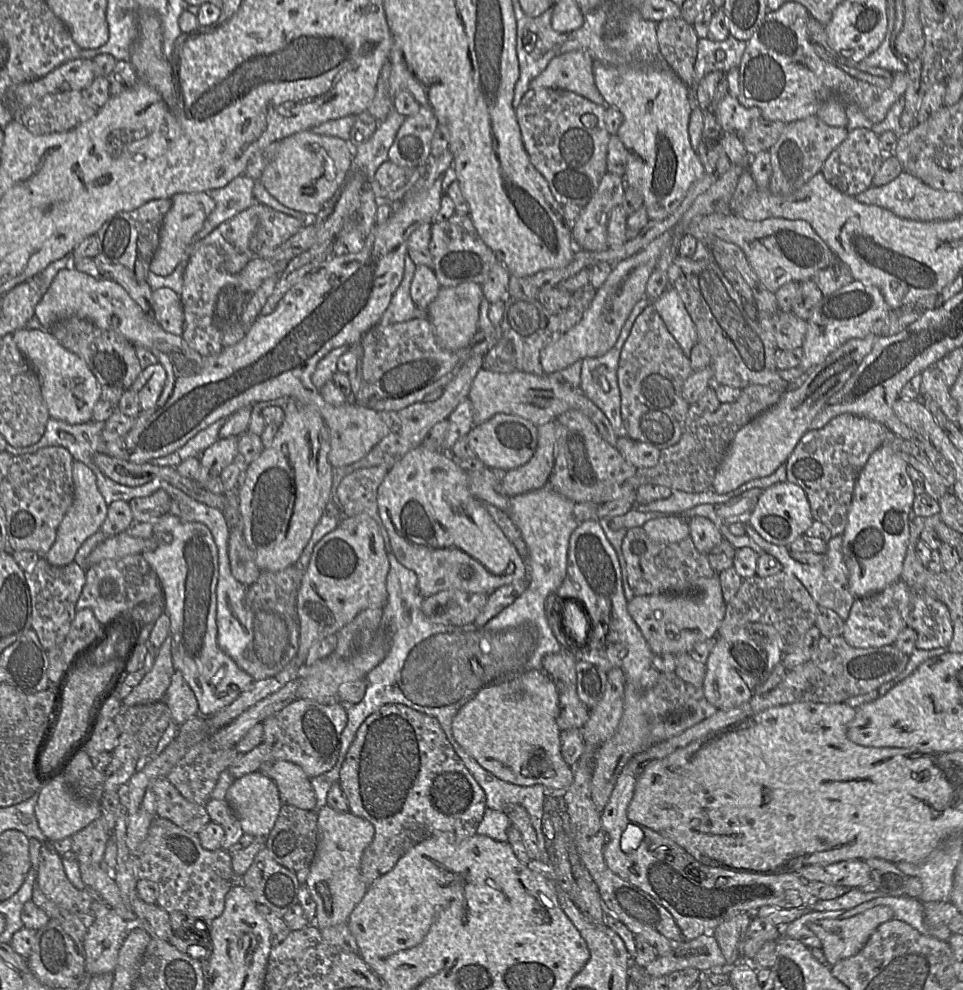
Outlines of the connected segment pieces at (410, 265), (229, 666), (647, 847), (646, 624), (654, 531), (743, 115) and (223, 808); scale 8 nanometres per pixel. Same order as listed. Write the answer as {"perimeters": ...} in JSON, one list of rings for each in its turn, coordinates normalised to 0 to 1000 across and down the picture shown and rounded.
{"perimeters":[[[[422,260],[418,282],[394,326],[398,328],[422,325],[434,320],[434,312],[427,301],[426,290],[433,269]]],[[[177,517],[159,525],[159,541],[168,544],[159,556],[147,562],[163,582],[170,603],[170,615],[177,626],[180,672],[201,699],[207,721],[218,723],[238,713],[261,694],[264,686],[251,677],[226,651],[225,601],[227,558],[219,536],[210,528],[195,527]]],[[[669,758],[647,775],[624,820],[624,833],[630,844],[626,866],[633,879],[692,917],[712,949],[738,942],[750,931],[764,924],[778,922],[782,925],[793,915],[829,917],[850,910],[826,881],[781,881],[781,885],[776,885],[765,878],[732,875],[698,847],[655,830],[651,825],[651,816],[657,806],[660,790],[672,772],[679,770],[670,770],[672,766]]],[[[746,580],[724,599],[668,601],[652,607],[651,616],[679,662],[715,660],[725,649],[745,643],[755,612]]],[[[695,520],[672,526],[668,531],[672,541],[684,548],[701,548],[715,542],[715,526],[707,520]]],[[[759,94],[749,101],[742,115],[753,134],[761,134],[769,138],[783,122],[791,118],[787,108],[773,108]]],[[[218,806],[212,812],[219,830],[227,832],[233,838],[229,851],[231,859],[237,859],[254,842],[243,819],[235,808]]]]}

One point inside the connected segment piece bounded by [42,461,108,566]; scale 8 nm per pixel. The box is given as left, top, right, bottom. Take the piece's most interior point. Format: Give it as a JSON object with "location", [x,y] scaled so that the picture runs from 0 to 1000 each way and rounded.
{"location":[91,515]}

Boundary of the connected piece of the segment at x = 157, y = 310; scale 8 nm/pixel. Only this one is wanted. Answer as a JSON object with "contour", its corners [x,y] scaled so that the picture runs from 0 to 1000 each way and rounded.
{"contour":[[[165,291],[158,295],[158,316],[169,333],[188,339],[191,316],[187,297],[175,291]]]}

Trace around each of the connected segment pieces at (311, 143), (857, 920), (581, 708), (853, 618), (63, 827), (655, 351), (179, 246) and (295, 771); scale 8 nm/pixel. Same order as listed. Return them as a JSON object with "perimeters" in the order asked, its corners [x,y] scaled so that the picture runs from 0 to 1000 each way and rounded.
{"perimeters":[[[[316,131],[290,142],[289,152],[274,171],[271,183],[292,206],[316,216],[329,217],[359,183],[368,152],[361,141]]],[[[914,914],[881,927],[847,929],[839,937],[852,948],[857,974],[863,977],[890,964],[908,939],[925,928],[927,920]]],[[[598,690],[588,691],[580,702],[582,720],[578,732],[583,739],[604,735],[612,726],[613,717],[600,704]]],[[[934,586],[916,597],[888,605],[877,626],[874,643],[888,655],[916,654],[928,651],[935,638],[943,633],[945,595]]],[[[67,779],[47,792],[38,803],[36,825],[46,845],[51,849],[74,846],[74,844],[105,825],[103,810],[78,801],[65,786],[66,781]]],[[[675,306],[657,326],[641,373],[645,419],[651,441],[685,455],[703,448],[717,411],[709,400],[709,389],[719,377],[715,362]]],[[[216,194],[185,195],[178,199],[179,208],[169,220],[165,233],[165,247],[156,265],[155,275],[164,279],[177,278],[185,269],[194,251],[200,245],[212,223],[223,210]]],[[[288,769],[273,781],[286,791],[294,812],[326,818],[328,806],[320,783],[308,772]]]]}

